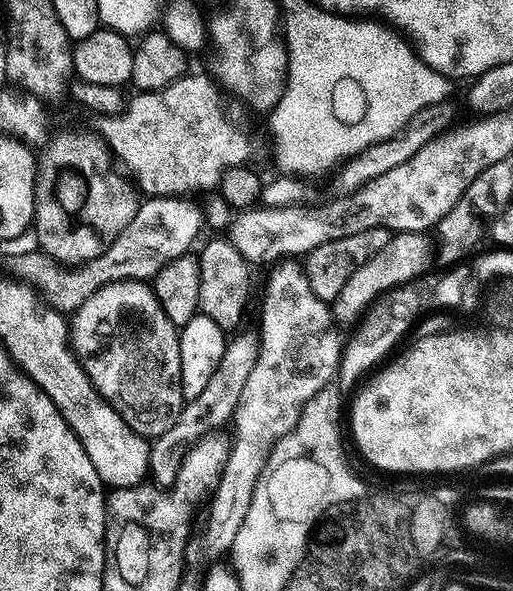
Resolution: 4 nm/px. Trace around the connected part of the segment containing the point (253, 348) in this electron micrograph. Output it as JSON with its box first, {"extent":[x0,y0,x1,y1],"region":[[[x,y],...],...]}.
{"extent":[149,330,260,487],"region":[[[245,330],[236,332],[226,342],[219,369],[211,375],[206,388],[199,393],[199,397],[188,400],[181,408],[175,423],[171,425],[171,429],[152,440],[149,450],[149,470],[152,480],[158,486],[171,487],[177,479],[178,469],[184,459],[184,451],[200,438],[205,438],[208,434],[220,430],[221,426],[226,422],[228,424],[234,418],[241,393],[247,383],[247,377],[249,377],[260,351],[260,334],[256,330]]]}

